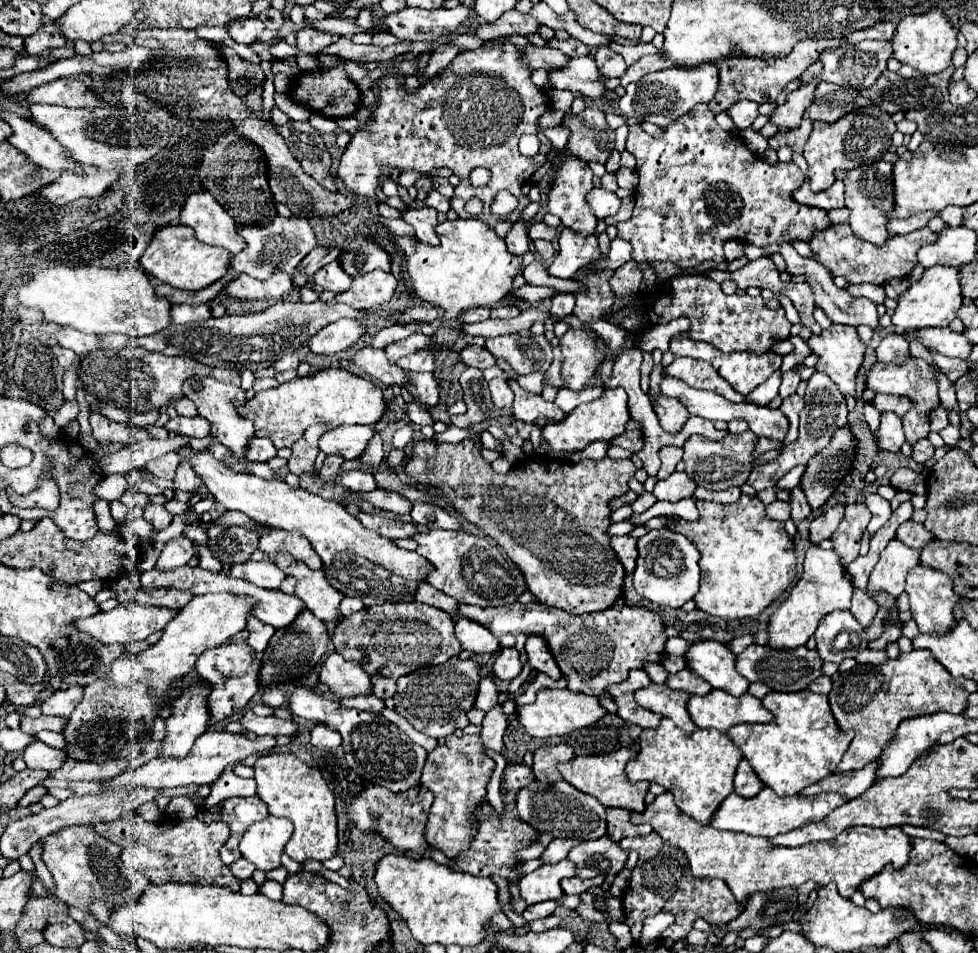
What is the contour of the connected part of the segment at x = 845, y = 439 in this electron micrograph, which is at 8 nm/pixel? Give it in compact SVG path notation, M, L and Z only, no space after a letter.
M843 426L833 434L831 442L823 450L809 458L799 488L805 492L813 510L819 510L833 496L839 482L851 470L857 450L855 446L857 438L851 434L849 426Z

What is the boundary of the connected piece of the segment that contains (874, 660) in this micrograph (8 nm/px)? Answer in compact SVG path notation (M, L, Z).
M861 650L855 660L859 664L881 664L887 660L887 654L885 652L879 652L879 650Z

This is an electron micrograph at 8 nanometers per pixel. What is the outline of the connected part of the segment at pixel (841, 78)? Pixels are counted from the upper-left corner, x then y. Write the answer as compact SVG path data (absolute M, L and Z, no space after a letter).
M863 40L854 45L829 48L821 54L821 78L863 90L885 72L891 56L891 42L885 40Z

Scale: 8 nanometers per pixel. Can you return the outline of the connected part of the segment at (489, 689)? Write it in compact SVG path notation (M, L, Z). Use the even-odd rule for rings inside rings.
M483 678L481 684L479 684L479 694L477 694L477 700L475 700L475 708L483 710L483 712L489 712L497 704L499 704L499 690L497 690L495 682L489 680L489 678Z

